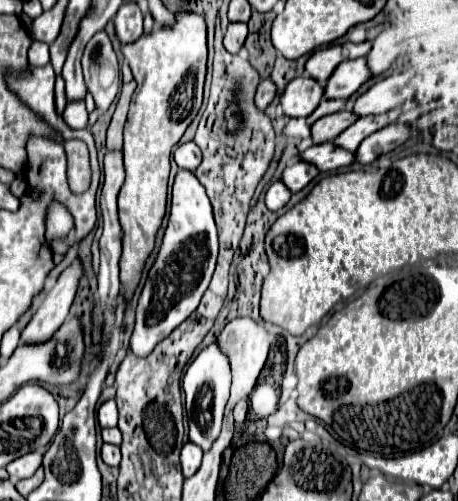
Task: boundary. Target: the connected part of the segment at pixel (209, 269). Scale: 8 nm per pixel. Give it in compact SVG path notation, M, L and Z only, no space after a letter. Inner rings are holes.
M179 170L171 192L171 214L165 228L163 244L137 304L137 322L131 336L131 352L149 356L153 348L167 338L187 316L195 312L203 292L209 286L217 260L217 230L211 202L205 188L191 170Z

